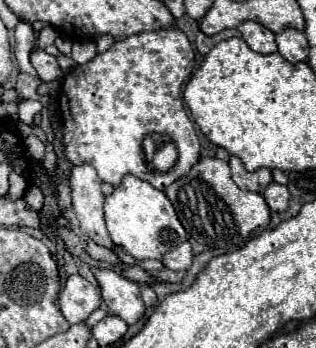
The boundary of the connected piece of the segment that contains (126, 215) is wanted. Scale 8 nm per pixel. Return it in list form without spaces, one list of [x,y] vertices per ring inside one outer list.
[[[135,175],[123,177],[121,185],[115,187],[109,197],[105,197],[105,221],[115,245],[137,261],[161,259],[167,251],[175,249],[187,239],[187,233],[165,193]]]

